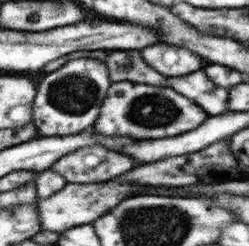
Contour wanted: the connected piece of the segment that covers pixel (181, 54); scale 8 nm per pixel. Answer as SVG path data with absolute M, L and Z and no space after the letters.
M158 43L154 47L146 47L142 51L142 57L152 69L170 77L178 77L202 69L202 59L194 51L178 45Z

